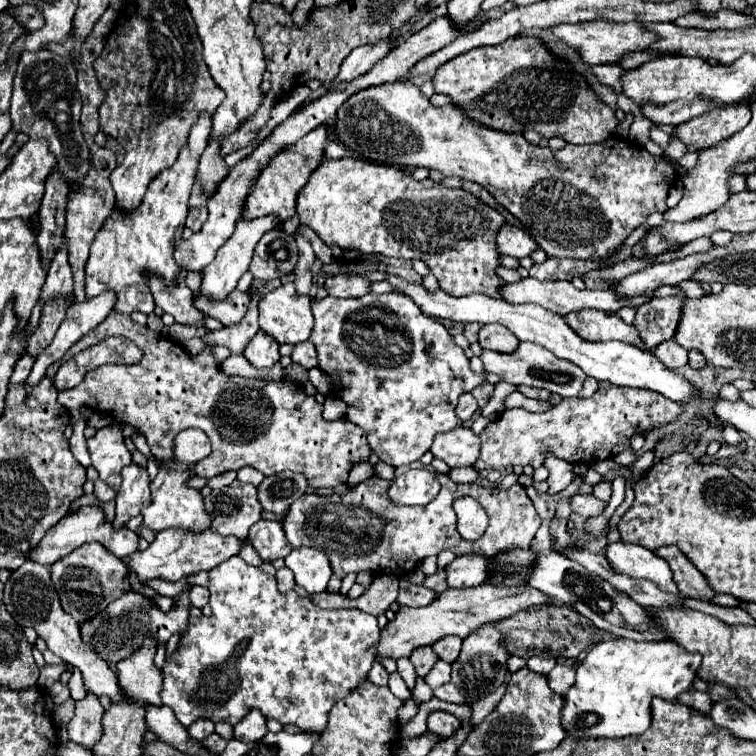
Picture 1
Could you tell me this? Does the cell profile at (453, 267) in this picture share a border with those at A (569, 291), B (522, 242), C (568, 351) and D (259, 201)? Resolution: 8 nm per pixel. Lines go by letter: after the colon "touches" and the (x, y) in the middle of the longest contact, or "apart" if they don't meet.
A: touches (499, 291)
B: touches (495, 239)
C: touches (469, 294)
D: touches (305, 184)

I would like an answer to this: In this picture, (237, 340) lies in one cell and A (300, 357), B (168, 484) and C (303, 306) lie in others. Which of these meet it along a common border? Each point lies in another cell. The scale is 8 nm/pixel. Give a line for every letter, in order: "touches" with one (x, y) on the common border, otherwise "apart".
A: apart
B: apart
C: touches (258, 313)

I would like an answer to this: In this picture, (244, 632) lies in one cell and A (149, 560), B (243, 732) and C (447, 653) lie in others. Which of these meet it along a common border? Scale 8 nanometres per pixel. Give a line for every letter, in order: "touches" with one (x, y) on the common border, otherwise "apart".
A: touches (222, 561)
B: touches (250, 710)
C: apart

